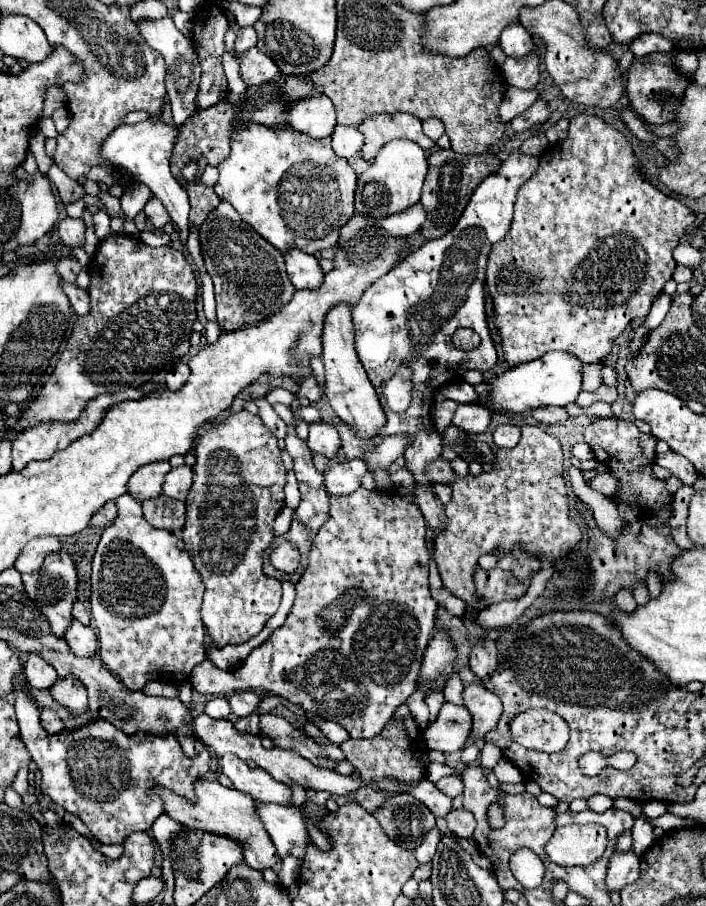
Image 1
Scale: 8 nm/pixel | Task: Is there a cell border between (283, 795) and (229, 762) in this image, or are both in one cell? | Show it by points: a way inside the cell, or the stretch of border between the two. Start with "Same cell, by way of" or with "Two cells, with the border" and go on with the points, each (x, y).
Same cell, by way of (262, 780), (239, 777)

